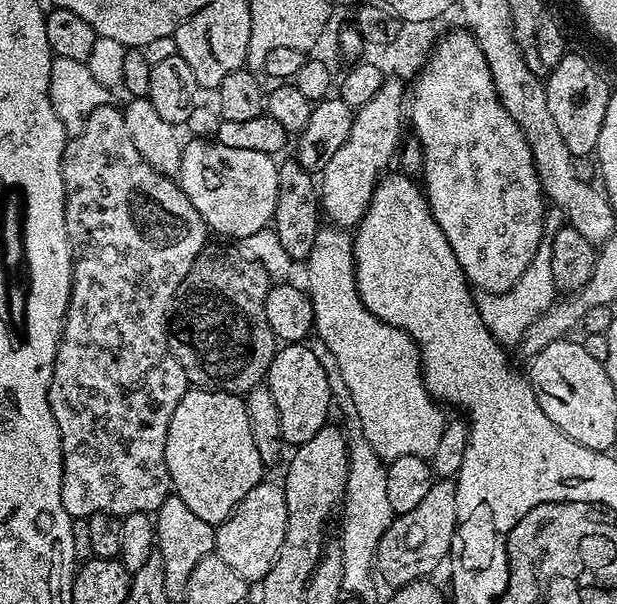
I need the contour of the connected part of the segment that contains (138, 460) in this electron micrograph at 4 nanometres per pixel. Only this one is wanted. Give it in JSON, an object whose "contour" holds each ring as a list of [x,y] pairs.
{"contour":[[[116,104],[99,106],[90,112],[86,120],[86,128],[82,132],[71,135],[64,145],[62,156],[62,180],[64,181],[64,207],[66,208],[66,232],[72,245],[72,291],[64,316],[64,330],[60,333],[58,352],[54,360],[54,372],[48,389],[50,412],[54,412],[54,420],[58,424],[58,432],[62,440],[62,508],[72,519],[88,519],[91,514],[133,514],[142,512],[152,514],[162,504],[162,500],[170,497],[172,481],[166,468],[166,432],[170,424],[170,416],[174,416],[174,408],[178,408],[178,400],[189,390],[190,383],[182,364],[168,347],[168,316],[172,312],[172,301],[176,298],[182,280],[186,280],[186,272],[194,264],[194,260],[209,245],[210,231],[202,220],[198,208],[190,204],[186,192],[182,192],[179,181],[170,180],[169,175],[158,172],[134,148],[134,140],[130,140],[130,132],[126,130],[124,111]]]}

